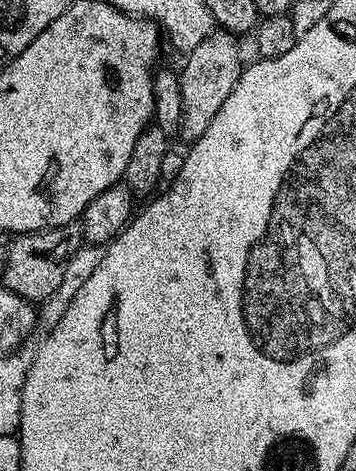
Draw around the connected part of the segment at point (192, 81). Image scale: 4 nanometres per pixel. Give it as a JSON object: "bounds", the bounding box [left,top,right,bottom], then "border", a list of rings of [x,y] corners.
{"bounds":[178,29,242,144],"border":[[[217,29],[208,35],[206,40],[202,40],[200,46],[195,46],[187,51],[184,62],[184,71],[179,71],[180,95],[182,96],[182,120],[178,138],[184,141],[184,144],[191,144],[210,128],[210,120],[218,116],[218,108],[226,104],[226,96],[238,84],[242,61],[240,62],[240,46],[237,35],[223,29]]]}

